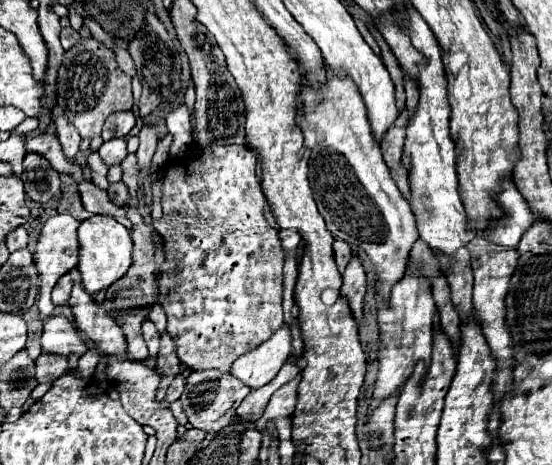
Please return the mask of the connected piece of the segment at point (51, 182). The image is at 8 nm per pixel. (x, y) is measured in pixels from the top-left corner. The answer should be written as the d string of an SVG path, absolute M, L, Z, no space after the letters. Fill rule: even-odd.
M26 153L22 167L24 167L22 181L24 181L26 195L40 203L50 201L54 193L60 189L58 171L52 171L50 163L36 153Z

